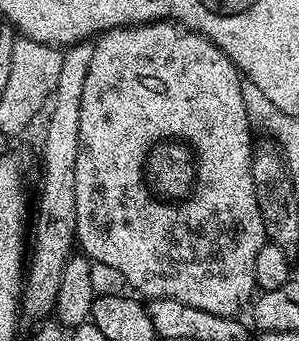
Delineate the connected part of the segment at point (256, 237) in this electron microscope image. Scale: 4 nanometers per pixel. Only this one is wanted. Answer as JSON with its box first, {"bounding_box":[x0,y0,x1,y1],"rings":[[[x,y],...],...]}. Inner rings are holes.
{"bounding_box":[74,21,266,316],"rings":[[[161,21],[158,23],[138,23],[130,27],[116,27],[112,31],[105,31],[95,40],[94,57],[90,61],[90,70],[86,72],[86,86],[82,88],[82,113],[78,125],[78,169],[74,169],[74,201],[76,202],[76,241],[79,250],[83,252],[93,263],[111,265],[113,269],[119,269],[122,277],[126,277],[128,287],[133,292],[139,293],[146,299],[158,297],[170,297],[178,301],[186,301],[186,305],[194,305],[208,313],[219,315],[237,316],[242,305],[253,298],[257,290],[254,281],[254,260],[258,258],[258,249],[266,242],[264,226],[262,225],[262,213],[258,213],[258,197],[254,197],[254,177],[252,176],[252,153],[254,150],[254,128],[246,113],[246,101],[242,101],[242,76],[232,59],[226,57],[226,53],[218,45],[211,43],[207,37],[181,27],[178,23]]]}

